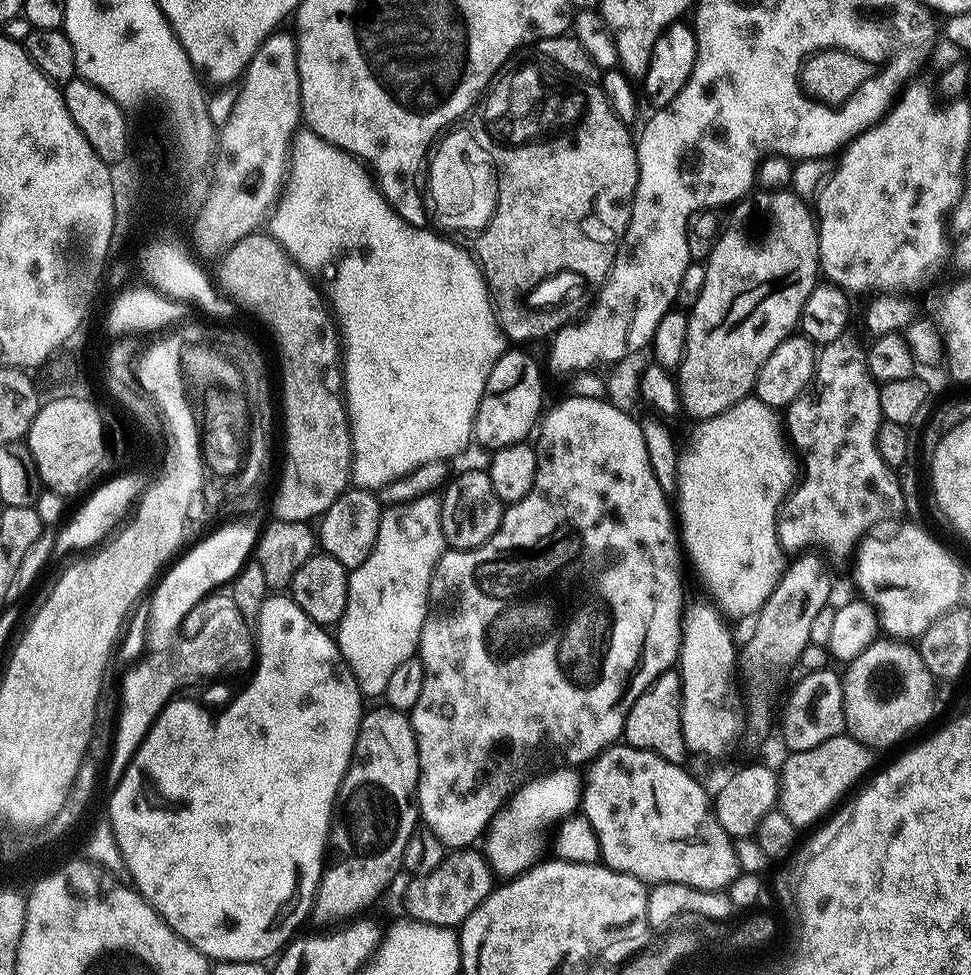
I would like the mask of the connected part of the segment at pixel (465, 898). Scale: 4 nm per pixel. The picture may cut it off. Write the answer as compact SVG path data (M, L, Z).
M475 847L457 848L445 855L438 870L430 870L430 874L417 876L408 881L408 893L404 896L404 904L408 907L407 915L427 924L456 930L492 893L494 873L483 851Z

